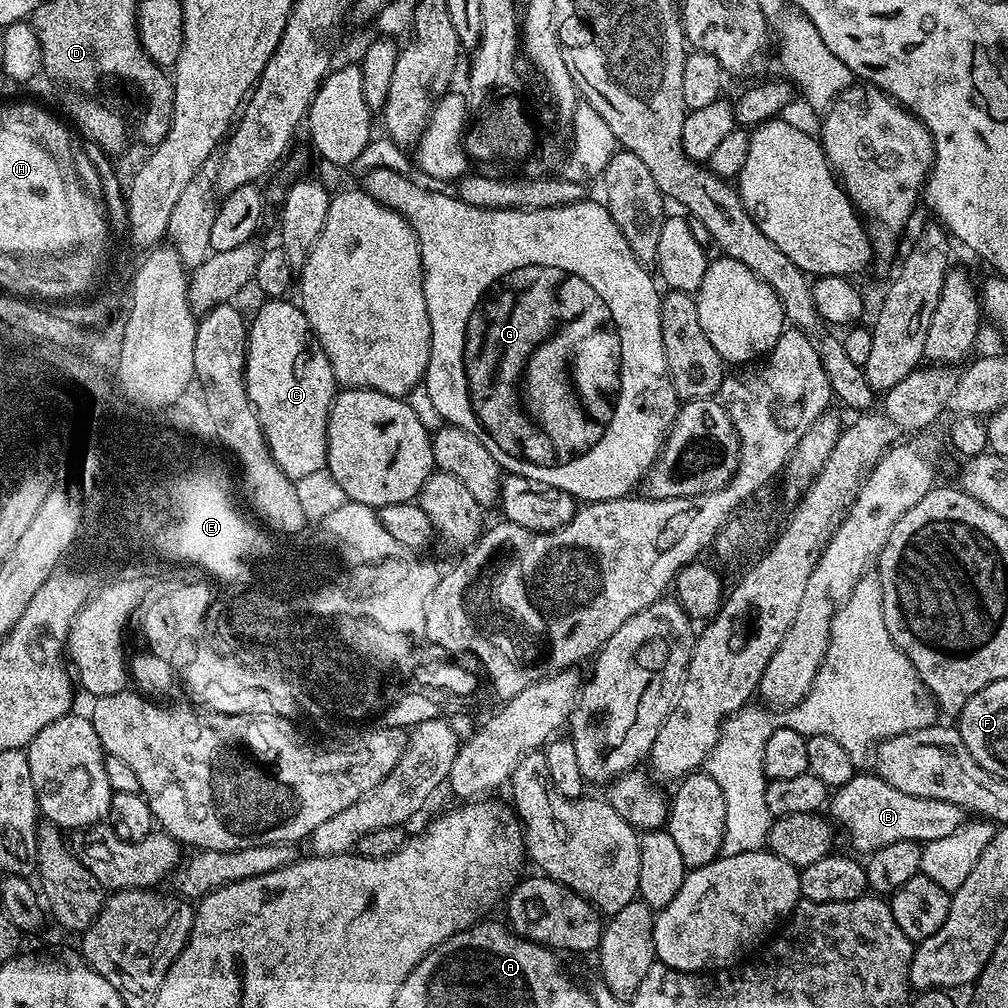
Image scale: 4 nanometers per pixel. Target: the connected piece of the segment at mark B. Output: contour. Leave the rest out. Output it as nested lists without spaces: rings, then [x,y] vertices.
[[[858,772],[850,782],[838,788],[831,797],[828,810],[832,812],[831,819],[846,834],[854,848],[852,850],[863,854],[870,854],[902,840],[914,840],[920,844],[940,840],[954,834],[966,822],[964,808],[944,799],[902,794],[872,772]]]

